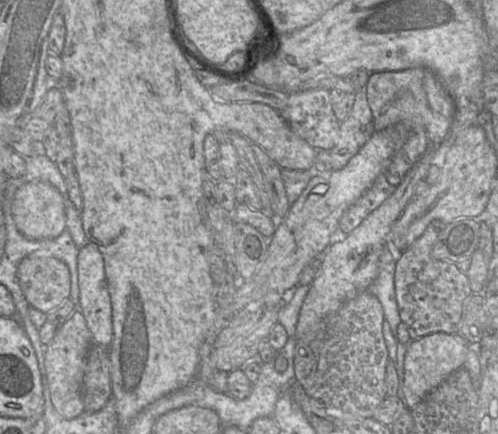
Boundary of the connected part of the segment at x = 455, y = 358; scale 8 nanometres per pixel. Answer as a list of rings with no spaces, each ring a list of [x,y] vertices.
[[[432,333],[407,344],[404,361],[404,385],[400,397],[412,410],[436,389],[450,374],[463,368],[470,344],[459,333]]]

